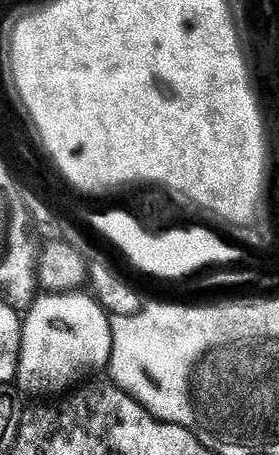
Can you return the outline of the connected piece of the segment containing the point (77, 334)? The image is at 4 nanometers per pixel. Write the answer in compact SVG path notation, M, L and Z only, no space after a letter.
M86 292L36 296L22 318L23 338L17 385L27 393L62 394L79 383L74 381L98 369L106 370L110 366L113 351L111 322L107 310Z

